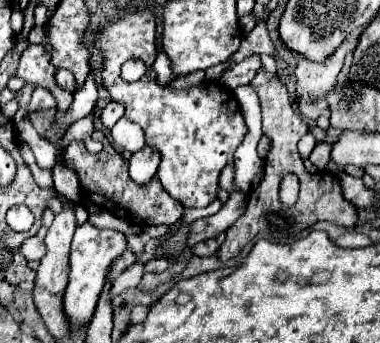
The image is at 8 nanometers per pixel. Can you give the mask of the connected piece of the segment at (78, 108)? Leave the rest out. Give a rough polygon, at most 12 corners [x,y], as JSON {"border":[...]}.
{"border":[[89,76],[75,92],[63,124],[91,114],[97,102],[97,84]]}

